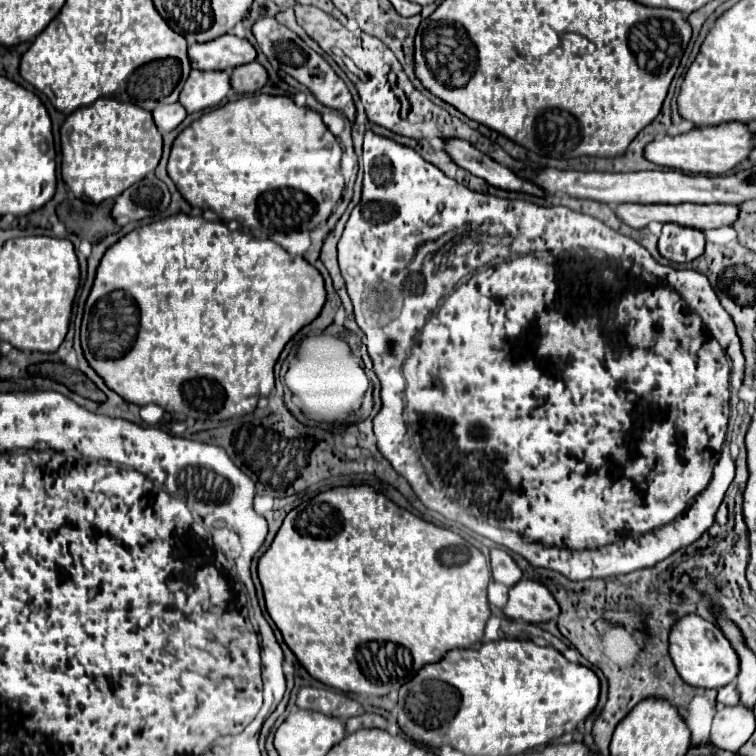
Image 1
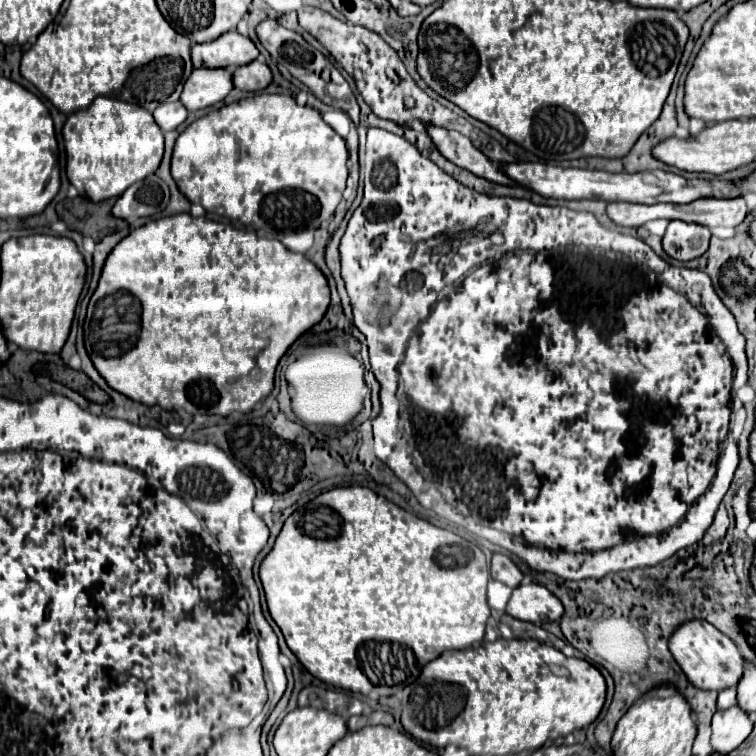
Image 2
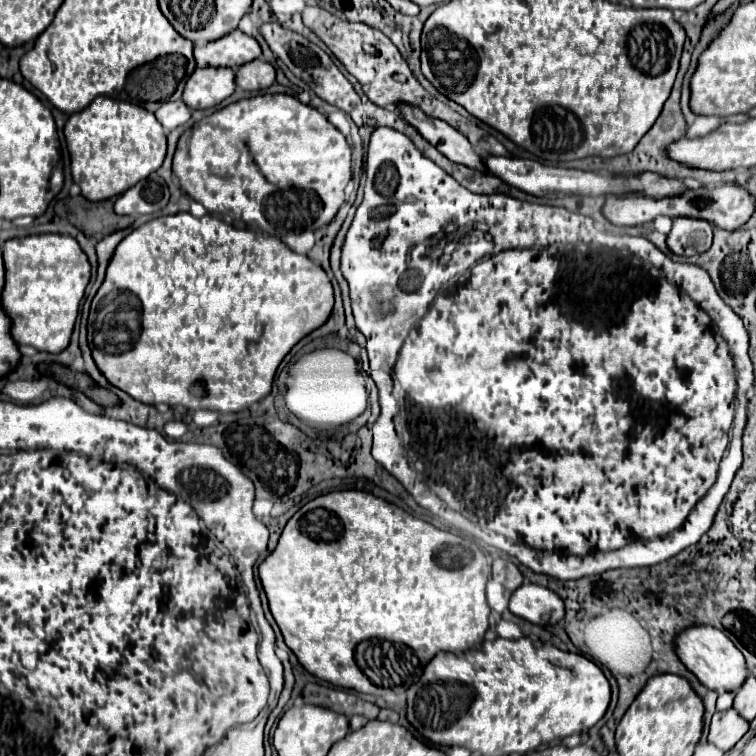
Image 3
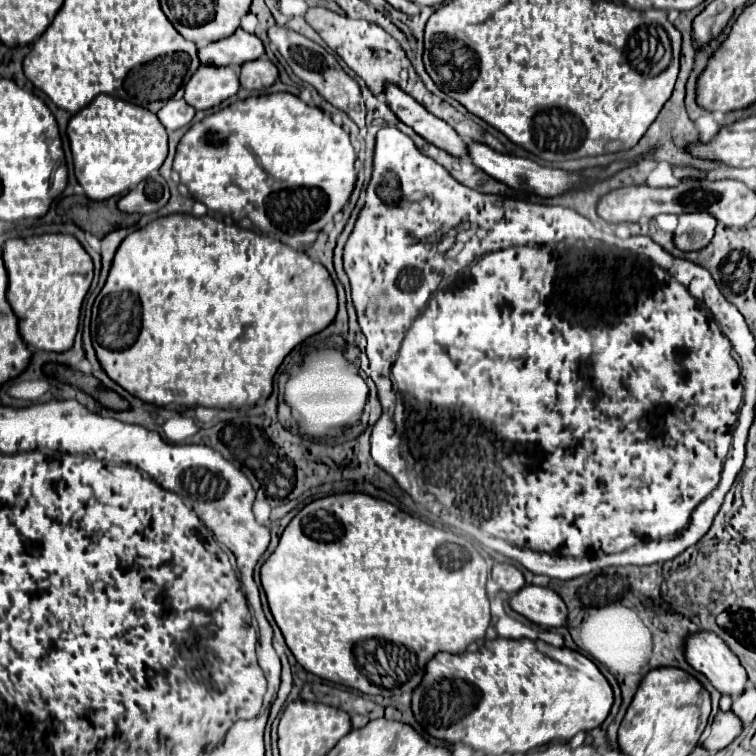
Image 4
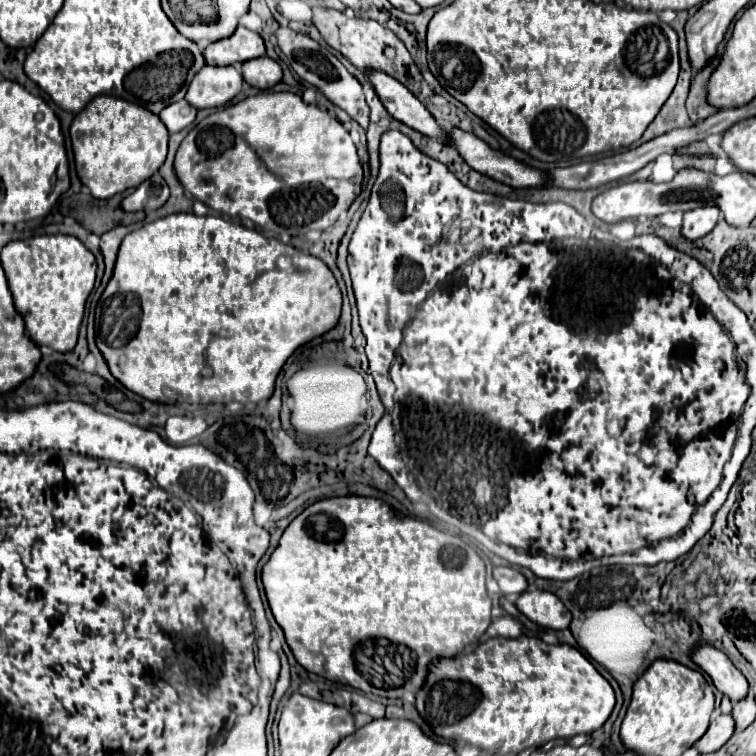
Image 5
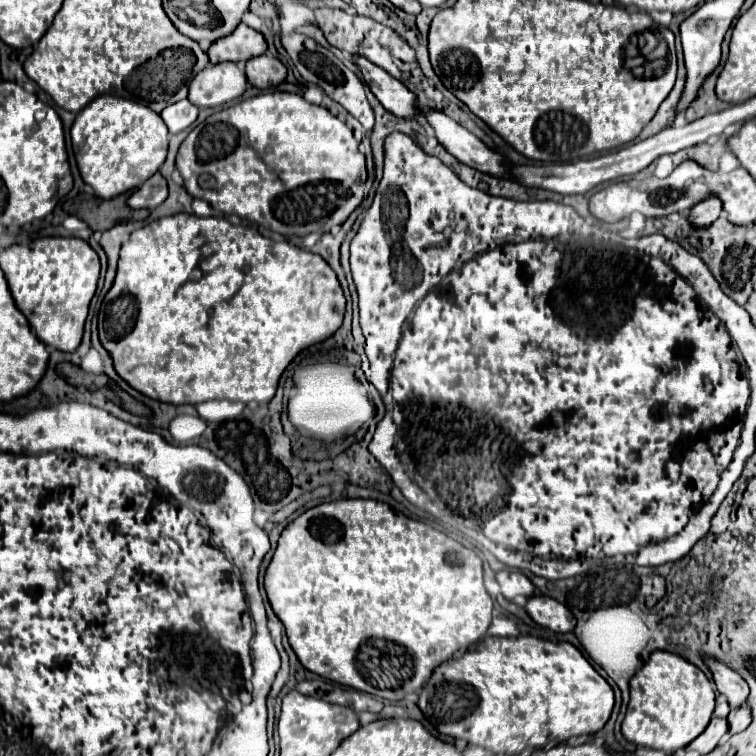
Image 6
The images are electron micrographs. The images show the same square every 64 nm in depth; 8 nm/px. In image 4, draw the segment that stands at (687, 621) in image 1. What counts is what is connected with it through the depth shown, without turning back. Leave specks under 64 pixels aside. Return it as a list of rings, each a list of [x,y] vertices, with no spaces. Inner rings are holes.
[[[698,632],[686,640],[688,664],[702,672],[720,694],[738,698],[746,684],[746,672],[734,652],[712,632]]]

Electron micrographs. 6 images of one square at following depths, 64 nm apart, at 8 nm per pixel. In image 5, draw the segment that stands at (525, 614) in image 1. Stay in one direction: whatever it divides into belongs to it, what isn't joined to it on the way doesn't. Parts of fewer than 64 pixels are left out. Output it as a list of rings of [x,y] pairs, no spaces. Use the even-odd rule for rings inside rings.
[[[526,590],[516,600],[516,606],[526,614],[534,624],[550,630],[566,630],[572,622],[572,614],[552,592]]]

